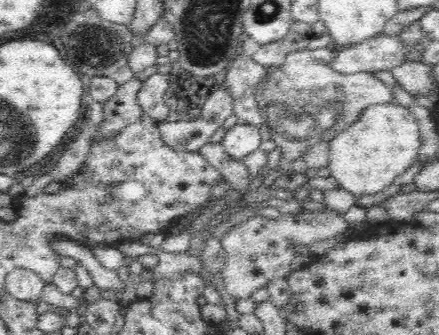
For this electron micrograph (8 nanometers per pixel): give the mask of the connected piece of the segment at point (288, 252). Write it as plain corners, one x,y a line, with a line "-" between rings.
329,208
324,211
307,211
297,214
282,214
271,220
259,214
239,223
227,231
222,244
222,278
225,288
233,298
249,298
259,288
267,286
273,279
287,277
290,264
297,254
296,244
310,245
320,240
345,233
349,223
343,214

